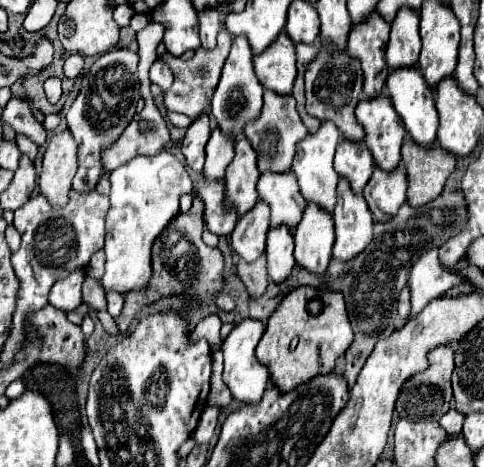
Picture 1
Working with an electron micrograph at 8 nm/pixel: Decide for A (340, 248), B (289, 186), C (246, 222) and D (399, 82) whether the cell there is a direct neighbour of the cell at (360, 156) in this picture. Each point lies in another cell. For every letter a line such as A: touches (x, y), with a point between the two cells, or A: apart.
A: touches (350, 185)
B: apart
C: apart
D: apart

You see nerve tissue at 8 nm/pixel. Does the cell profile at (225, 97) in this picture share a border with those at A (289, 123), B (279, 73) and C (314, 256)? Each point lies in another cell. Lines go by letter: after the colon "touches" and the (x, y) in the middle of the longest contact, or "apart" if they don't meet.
A: touches (257, 116)
B: touches (256, 73)
C: apart

